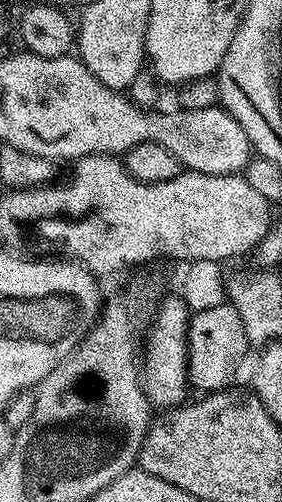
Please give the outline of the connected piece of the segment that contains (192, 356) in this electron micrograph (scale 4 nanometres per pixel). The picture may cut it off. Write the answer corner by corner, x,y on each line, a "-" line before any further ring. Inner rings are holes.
223,302
218,306
214,306
210,310
202,310
201,312
192,312
188,322
188,382
193,389
197,388
197,393
207,394
210,392
219,392
227,389
233,383
232,380
236,376
236,371
240,368
240,363
244,360
244,351
249,351
250,345
242,320
238,318
238,312
234,310
232,304

